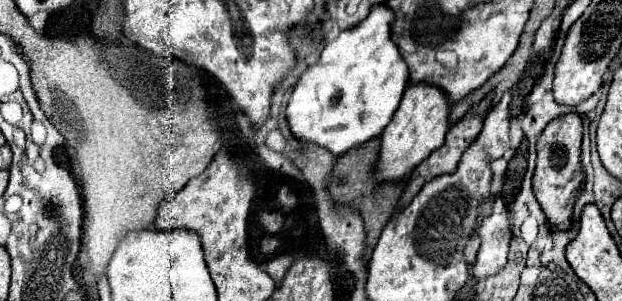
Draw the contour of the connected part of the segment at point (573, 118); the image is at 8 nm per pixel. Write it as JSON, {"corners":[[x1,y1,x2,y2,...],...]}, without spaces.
{"corners":[[569,113,551,121,537,141,537,169,533,175,533,191,549,223,561,231,569,229,573,223,573,205,585,179,585,173,581,169,581,133,581,117,577,113]]}

